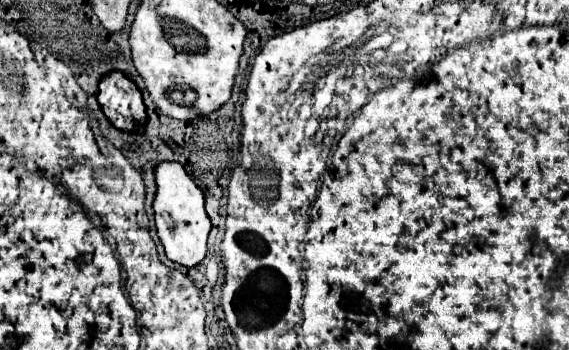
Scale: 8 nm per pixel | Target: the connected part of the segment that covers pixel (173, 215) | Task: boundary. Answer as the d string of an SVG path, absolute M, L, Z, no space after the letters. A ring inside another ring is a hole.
M158 162L154 168L156 176L156 198L154 198L154 216L158 238L166 250L168 260L182 266L196 266L206 256L206 240L212 228L210 218L204 210L204 194L186 174L178 162Z

